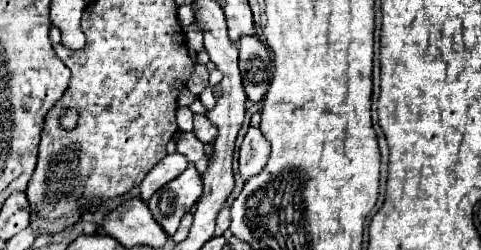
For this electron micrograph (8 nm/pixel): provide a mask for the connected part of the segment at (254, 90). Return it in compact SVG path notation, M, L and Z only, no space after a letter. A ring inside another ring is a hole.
M242 36L240 42L240 72L248 100L258 104L272 80L272 60L266 46L256 36Z

